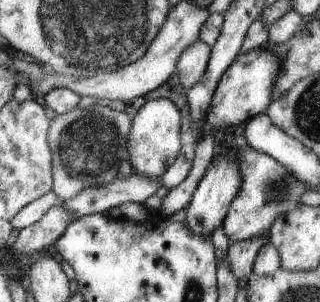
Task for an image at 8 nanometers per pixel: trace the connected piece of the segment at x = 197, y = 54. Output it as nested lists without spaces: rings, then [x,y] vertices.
[[[193,42],[183,50],[176,64],[176,74],[179,77],[179,84],[185,89],[189,89],[201,78],[205,71],[207,60],[210,56],[210,47],[203,42]]]

